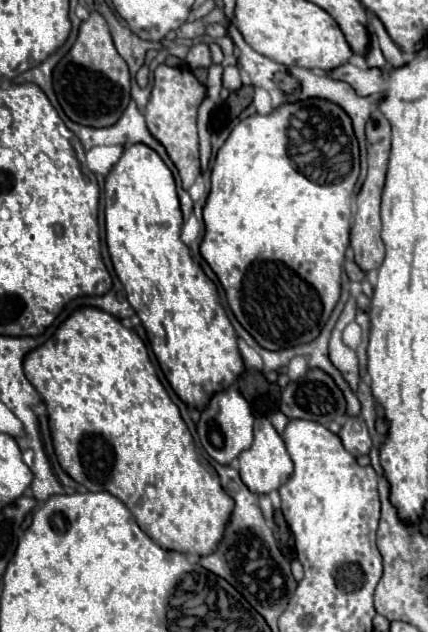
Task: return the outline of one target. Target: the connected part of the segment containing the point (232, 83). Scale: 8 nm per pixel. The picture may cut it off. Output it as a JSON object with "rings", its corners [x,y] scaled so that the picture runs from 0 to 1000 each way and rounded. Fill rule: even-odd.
{"rings":[[[526,106],[521,112],[521,138],[530,138],[535,144],[558,144],[563,141],[563,119],[554,106]]]}

